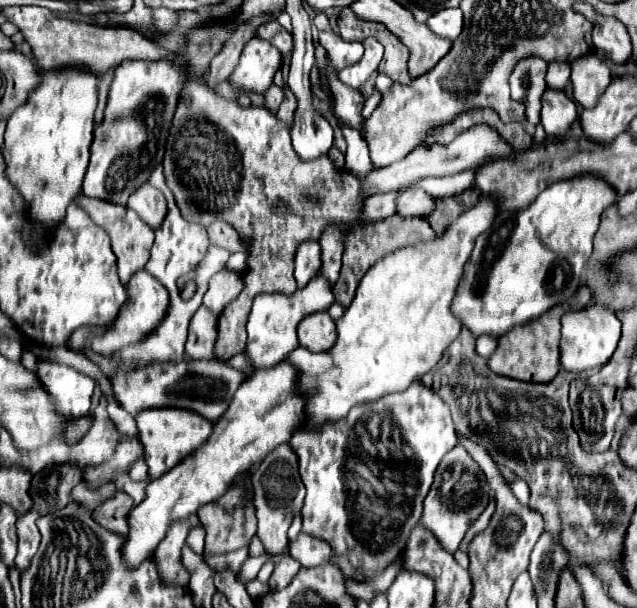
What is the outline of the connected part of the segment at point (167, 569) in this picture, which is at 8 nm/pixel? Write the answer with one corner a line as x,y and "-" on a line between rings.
197,517
179,521
169,527
163,543
159,543
155,551
155,561
159,567
159,575
167,583
189,583
189,573
181,565
181,547
185,545
185,539
189,535
189,529
199,525

